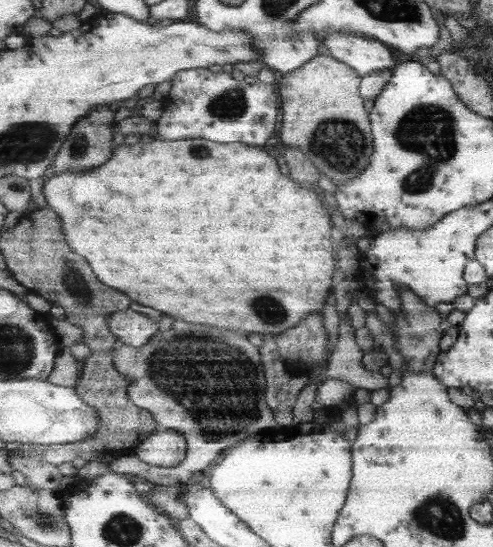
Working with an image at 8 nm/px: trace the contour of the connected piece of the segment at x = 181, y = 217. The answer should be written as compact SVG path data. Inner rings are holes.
M203 138L186 141L154 141L138 145L122 145L116 155L102 167L92 171L71 171L52 174L43 188L48 204L61 215L66 237L73 246L74 253L82 253L94 265L94 271L106 285L130 293L138 303L160 309L190 323L216 325L224 329L252 329L250 333L282 333L286 329L302 324L312 312L321 312L328 296L335 291L336 261L332 245L332 215L324 207L319 193L308 187L300 187L290 175L284 175L269 148L239 142L238 144L218 144Z

